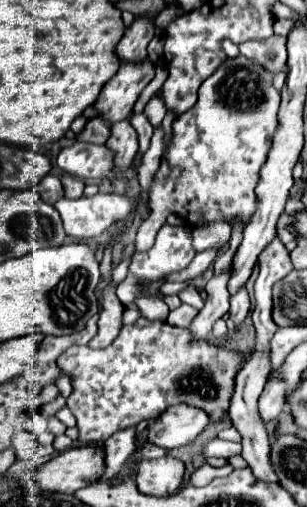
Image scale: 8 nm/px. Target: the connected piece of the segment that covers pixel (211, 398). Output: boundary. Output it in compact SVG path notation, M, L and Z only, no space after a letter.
M145 317L123 327L111 347L69 347L59 357L59 367L75 379L67 405L77 419L81 443L105 443L123 427L157 419L173 403L191 403L217 415L229 407L235 375L243 363L237 351L191 343L189 329Z

